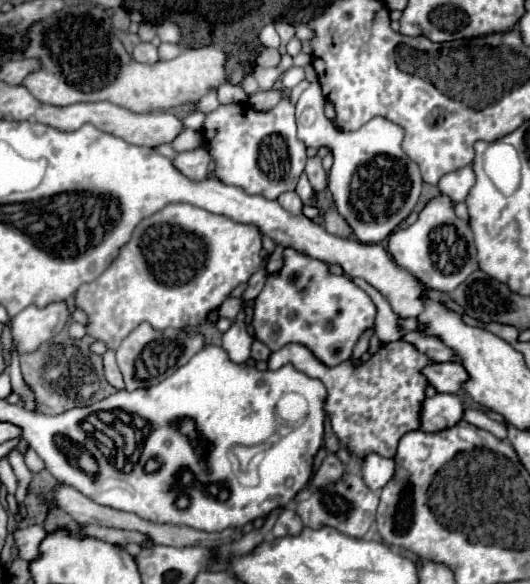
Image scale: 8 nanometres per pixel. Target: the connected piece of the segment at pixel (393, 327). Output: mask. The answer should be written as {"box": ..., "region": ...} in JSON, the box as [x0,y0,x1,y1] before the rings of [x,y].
{"box":[354,278,422,342],"region":[[[356,278],[354,282],[358,286],[362,286],[362,290],[376,304],[374,330],[376,330],[376,336],[380,338],[380,342],[394,342],[394,340],[400,340],[402,336],[406,336],[410,332],[420,332],[422,334],[422,324],[414,318],[400,318],[398,314],[394,314],[392,308],[390,308],[390,302],[386,302],[386,298],[374,286],[370,286],[362,278]]]}

